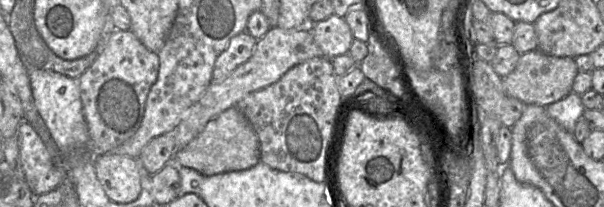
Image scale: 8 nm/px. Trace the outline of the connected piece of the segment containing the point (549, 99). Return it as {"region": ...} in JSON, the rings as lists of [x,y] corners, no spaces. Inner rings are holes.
{"region":[[[535,49],[520,55],[515,69],[502,78],[502,84],[507,95],[524,104],[547,107],[572,92],[573,81],[578,72],[574,58],[555,57]]]}

